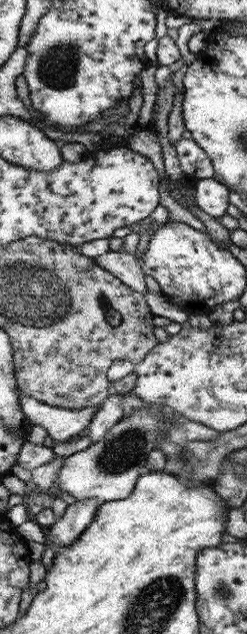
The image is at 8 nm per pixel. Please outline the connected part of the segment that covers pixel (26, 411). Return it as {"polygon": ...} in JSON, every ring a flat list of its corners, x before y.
{"polygon":[[19,389,19,404,26,419,34,426,42,426,55,441,66,441,89,426,93,415,103,404,84,409,54,407,34,399]]}

